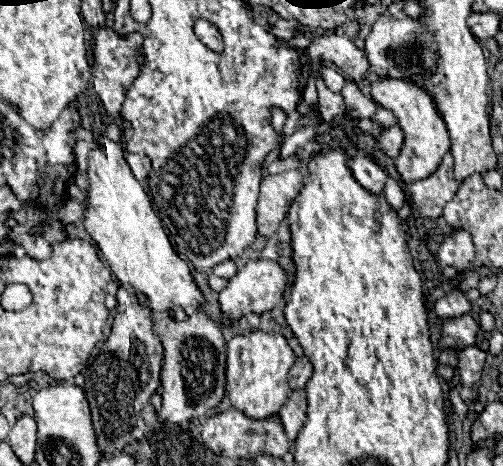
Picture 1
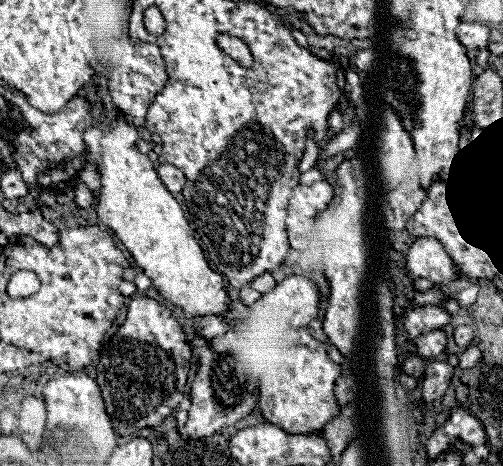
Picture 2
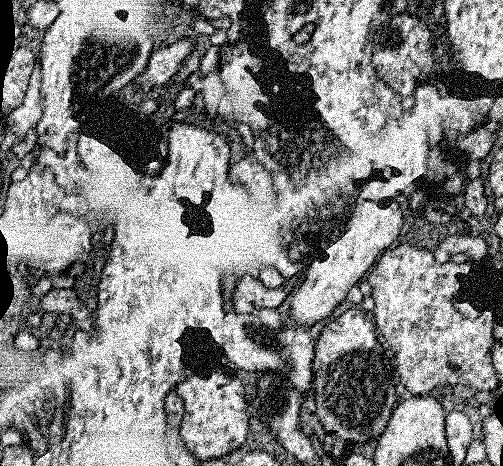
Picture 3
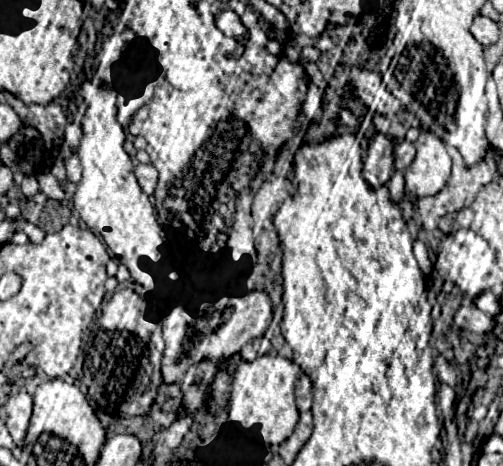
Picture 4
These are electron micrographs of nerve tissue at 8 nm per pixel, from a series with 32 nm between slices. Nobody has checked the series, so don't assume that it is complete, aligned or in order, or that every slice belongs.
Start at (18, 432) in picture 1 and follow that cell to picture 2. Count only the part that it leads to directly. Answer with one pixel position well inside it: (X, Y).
(31, 420)

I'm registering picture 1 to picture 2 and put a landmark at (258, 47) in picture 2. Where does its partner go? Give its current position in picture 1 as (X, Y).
(232, 35)

